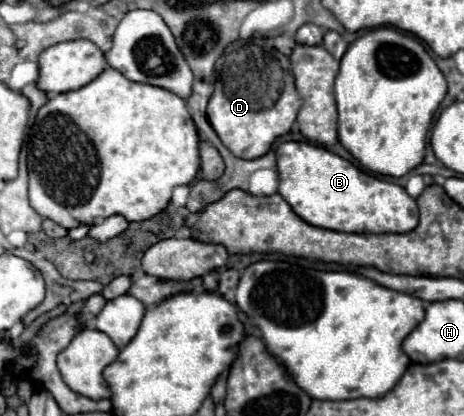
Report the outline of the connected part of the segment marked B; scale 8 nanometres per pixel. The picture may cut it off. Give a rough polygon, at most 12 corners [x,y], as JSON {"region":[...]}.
{"region":[[278,145],[278,193],[344,233],[408,233],[416,201],[324,147]]}

